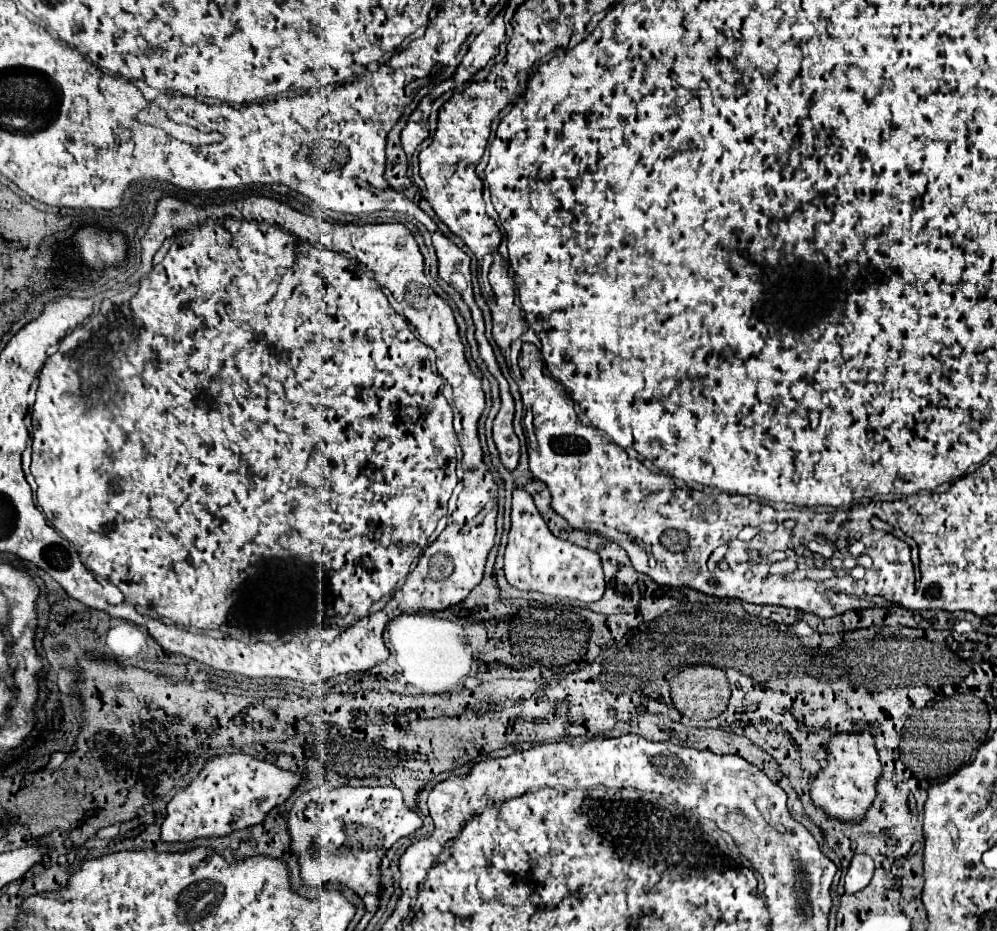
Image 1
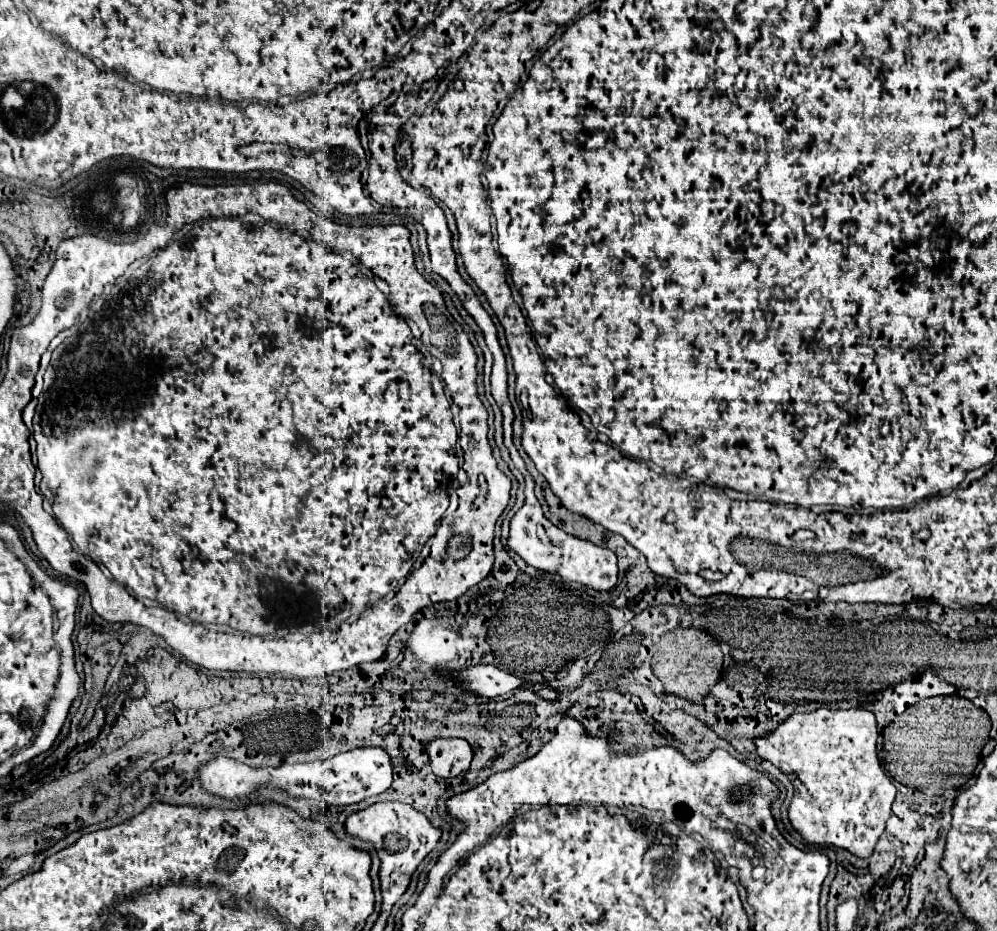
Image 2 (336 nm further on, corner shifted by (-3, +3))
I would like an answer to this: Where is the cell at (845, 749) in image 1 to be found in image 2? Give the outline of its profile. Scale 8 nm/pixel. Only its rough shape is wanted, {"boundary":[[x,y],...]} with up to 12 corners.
{"boundary":[[871,711],[793,713],[755,739],[797,775],[789,821],[869,857],[897,789]]}

